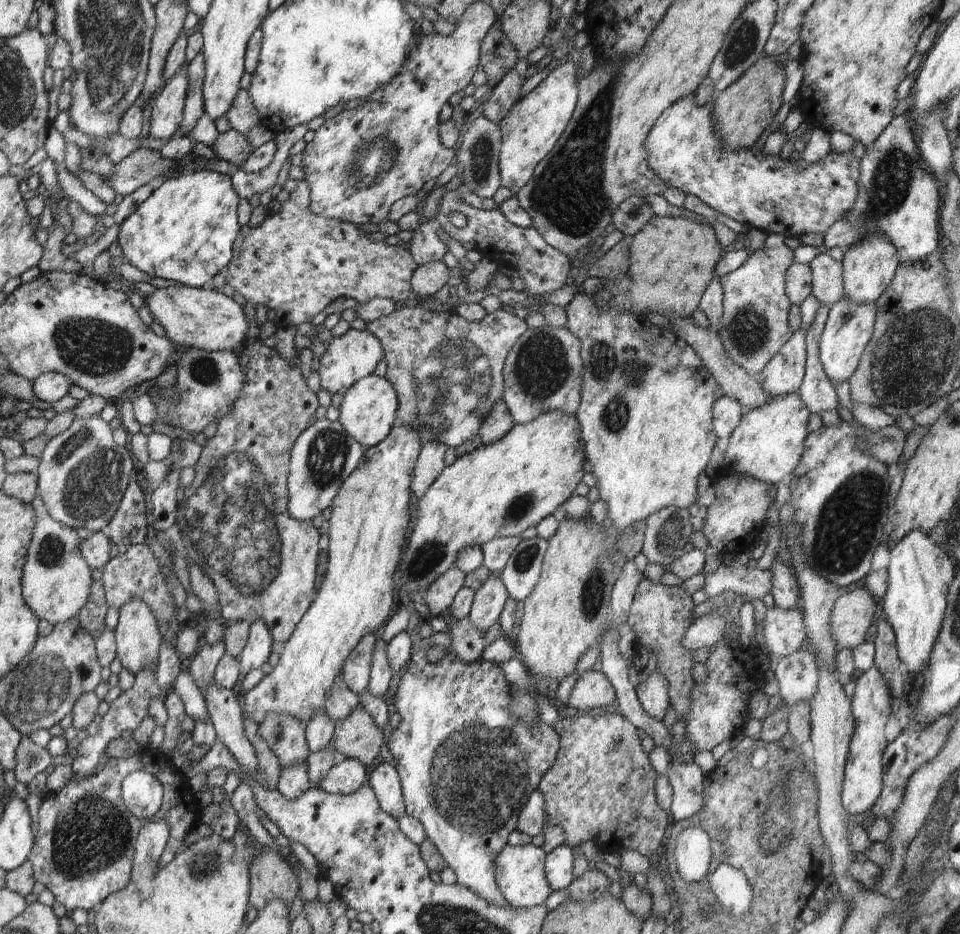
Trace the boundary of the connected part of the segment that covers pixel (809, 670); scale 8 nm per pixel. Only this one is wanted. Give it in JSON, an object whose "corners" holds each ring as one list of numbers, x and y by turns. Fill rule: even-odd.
{"corners":[[800,649,794,654,782,657,774,672,777,693,788,706,800,701,809,702,814,696,819,670,810,650]]}

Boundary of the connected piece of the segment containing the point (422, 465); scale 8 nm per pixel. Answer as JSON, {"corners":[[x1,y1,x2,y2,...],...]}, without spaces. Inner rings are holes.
{"corners":[[428,441,422,446,411,482,411,492,414,492,418,499,426,494,430,485,434,484,447,467,444,465,444,453,447,449,447,444,436,441]]}

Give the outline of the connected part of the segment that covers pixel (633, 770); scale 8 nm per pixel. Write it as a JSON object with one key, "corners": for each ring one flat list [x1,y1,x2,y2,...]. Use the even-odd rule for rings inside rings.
{"corners":[[604,710,578,713,572,717,561,716,553,724,553,729,559,734,559,751,556,755,556,760,551,764,550,770,542,775,538,790,542,793,545,809,547,812,547,824,550,827,558,825,562,827,565,832,565,844,574,848,576,845,580,845,587,840,592,840,598,852,618,852,622,856,626,856,628,852,636,851,648,857,650,862,658,860,657,848,664,846,666,835,670,827,668,821,668,813,660,808,655,793,655,784,657,779,656,769,650,764,649,756,642,749,640,745,640,739,638,738,637,728,620,712,607,712]]}

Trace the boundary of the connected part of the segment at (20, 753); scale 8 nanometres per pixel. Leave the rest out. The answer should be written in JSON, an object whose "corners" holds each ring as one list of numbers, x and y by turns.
{"corners":[[28,736,21,738,15,750,15,757,14,774,18,781,27,785,38,772,44,772,52,764,50,753,45,748,34,744]]}

